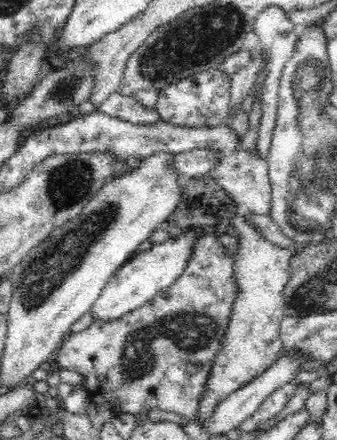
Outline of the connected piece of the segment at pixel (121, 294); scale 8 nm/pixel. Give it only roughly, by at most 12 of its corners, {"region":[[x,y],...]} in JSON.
{"region":[[195,228],[155,243],[114,273],[91,306],[119,320],[183,276]]}

